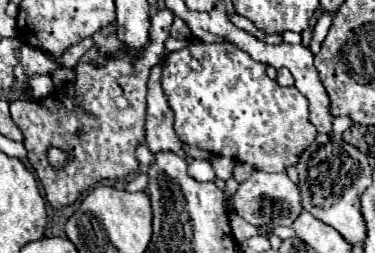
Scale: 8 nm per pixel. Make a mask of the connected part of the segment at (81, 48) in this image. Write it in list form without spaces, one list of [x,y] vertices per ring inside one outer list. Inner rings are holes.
[[[86,37],[84,41],[80,41],[80,43],[72,45],[70,49],[66,49],[64,55],[60,55],[60,57],[52,57],[50,53],[46,53],[46,57],[52,59],[54,63],[58,63],[60,67],[74,67],[74,65],[80,61],[80,57],[82,57],[92,45],[94,45],[94,41],[92,41],[90,37]]]

